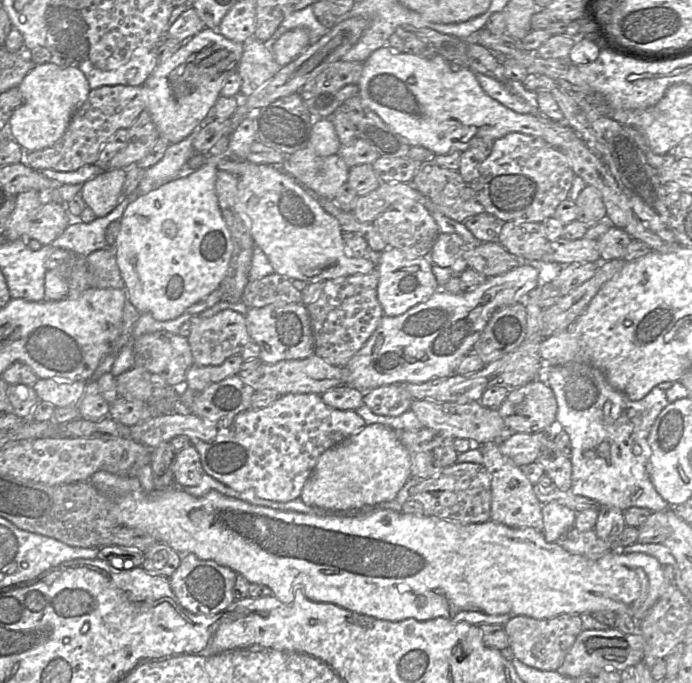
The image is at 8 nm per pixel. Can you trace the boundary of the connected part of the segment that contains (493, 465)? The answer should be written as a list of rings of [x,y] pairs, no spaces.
[[[488,442],[480,445],[483,465],[491,475],[491,518],[512,528],[532,527],[538,531],[543,529],[542,505],[537,499],[533,484],[525,476],[521,467],[503,455],[500,442]]]

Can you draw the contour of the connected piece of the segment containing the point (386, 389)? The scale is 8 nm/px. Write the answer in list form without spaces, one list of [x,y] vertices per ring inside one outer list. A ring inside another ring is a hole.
[[[398,384],[380,386],[364,392],[363,403],[374,414],[399,416],[410,410],[412,396]]]

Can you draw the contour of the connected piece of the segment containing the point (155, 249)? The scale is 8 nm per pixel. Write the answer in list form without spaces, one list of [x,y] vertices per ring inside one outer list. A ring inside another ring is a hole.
[[[211,155],[207,163],[198,169],[183,172],[157,189],[139,195],[121,216],[114,254],[125,283],[127,298],[140,313],[149,313],[158,321],[174,319],[219,289],[229,266],[232,241],[215,191],[217,172],[217,158]]]

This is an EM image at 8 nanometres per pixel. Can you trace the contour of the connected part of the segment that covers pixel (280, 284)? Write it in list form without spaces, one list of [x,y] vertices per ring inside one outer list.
[[[274,272],[259,280],[250,280],[244,288],[241,301],[248,308],[259,308],[274,303],[297,304],[302,303],[302,292],[293,286],[291,280]]]

